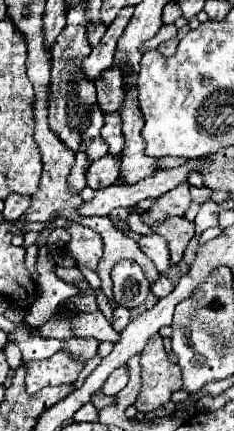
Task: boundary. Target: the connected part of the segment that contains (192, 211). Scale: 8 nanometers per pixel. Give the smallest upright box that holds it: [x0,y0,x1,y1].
[185,186,211,222]

